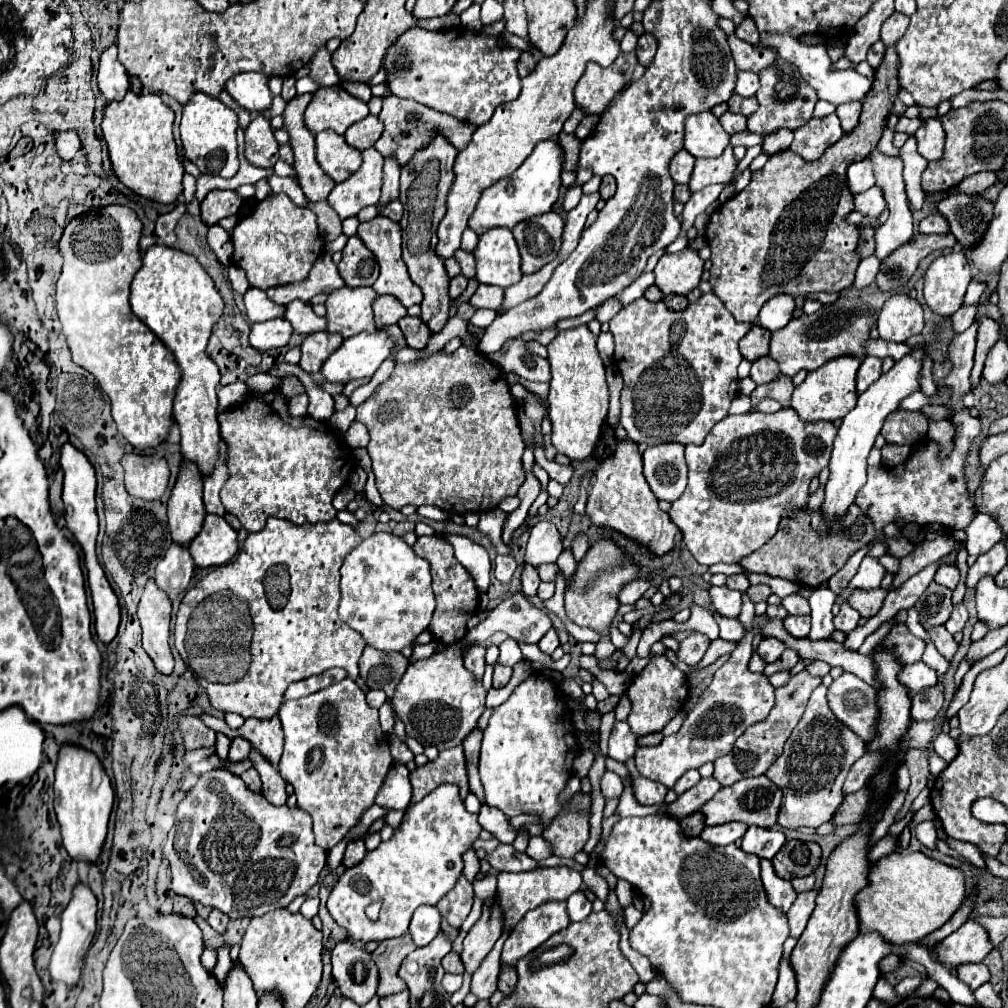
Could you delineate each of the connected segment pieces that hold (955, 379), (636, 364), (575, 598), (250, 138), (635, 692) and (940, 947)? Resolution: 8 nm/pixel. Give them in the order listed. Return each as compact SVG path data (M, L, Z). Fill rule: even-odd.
M978 320L962 332L956 334L948 346L948 358L952 362L952 372L946 376L944 384L954 388L954 398L960 398L970 390L970 370L974 364L974 344L976 344L976 334L978 334Z
M712 292L702 294L682 312L672 312L660 306L654 306L652 312L656 320L648 320L648 300L638 298L610 320L610 332L616 344L614 362L624 378L620 422L630 440L644 446L662 442L702 444L704 436L714 428L714 424L728 414L730 404L738 394L736 368L742 362L738 342L750 330L750 324L736 322L720 298Z
M604 538L604 540L596 540L586 556L582 560L578 560L576 564L576 572L570 576L570 582L566 586L566 592L564 592L564 602L566 602L566 616L578 624L578 626L588 626L592 630L596 630L600 634L600 640L598 640L598 648L596 648L596 658L598 660L604 660L608 658L616 648L610 640L610 626L612 626L612 620L614 616L618 614L618 608L622 606L620 600L618 600L618 594L620 590L630 584L630 582L636 582L636 580L646 580L650 582L652 580L652 572L638 566L626 552L624 548L620 548L612 538Z
M266 116L254 118L246 128L246 160L252 166L272 168L278 160L278 142Z
M656 654L650 658L648 666L642 672L632 676L628 698L632 702L632 712L628 716L628 724L632 732L636 736L660 732L684 706L688 698L688 680L664 654Z
M968 920L948 938L944 938L944 942L938 942L932 950L938 962L942 962L944 966L958 968L968 962L982 962L992 948L994 946L988 940L988 932L974 920Z

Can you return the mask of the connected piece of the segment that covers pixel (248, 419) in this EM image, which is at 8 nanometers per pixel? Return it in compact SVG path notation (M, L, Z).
M280 390L252 394L242 406L224 410L218 422L222 438L228 440L230 460L230 478L220 498L226 512L234 514L248 532L258 532L268 516L294 524L330 522L336 516L332 498L348 482L354 456L326 422L290 416Z

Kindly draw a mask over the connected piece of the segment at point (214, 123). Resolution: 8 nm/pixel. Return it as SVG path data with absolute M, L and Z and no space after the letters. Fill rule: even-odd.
M194 92L190 102L184 106L180 136L184 146L184 156L190 158L200 172L216 174L222 178L232 178L238 172L238 144L236 144L238 116L218 98L212 98L204 92Z

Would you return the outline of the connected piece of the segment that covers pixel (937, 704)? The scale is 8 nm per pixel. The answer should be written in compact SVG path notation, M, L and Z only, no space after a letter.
M936 684L932 688L926 688L926 690L920 690L918 694L912 696L912 718L916 722L922 722L922 720L932 720L938 710L942 708L942 702L944 702L944 694L942 694L942 686Z

